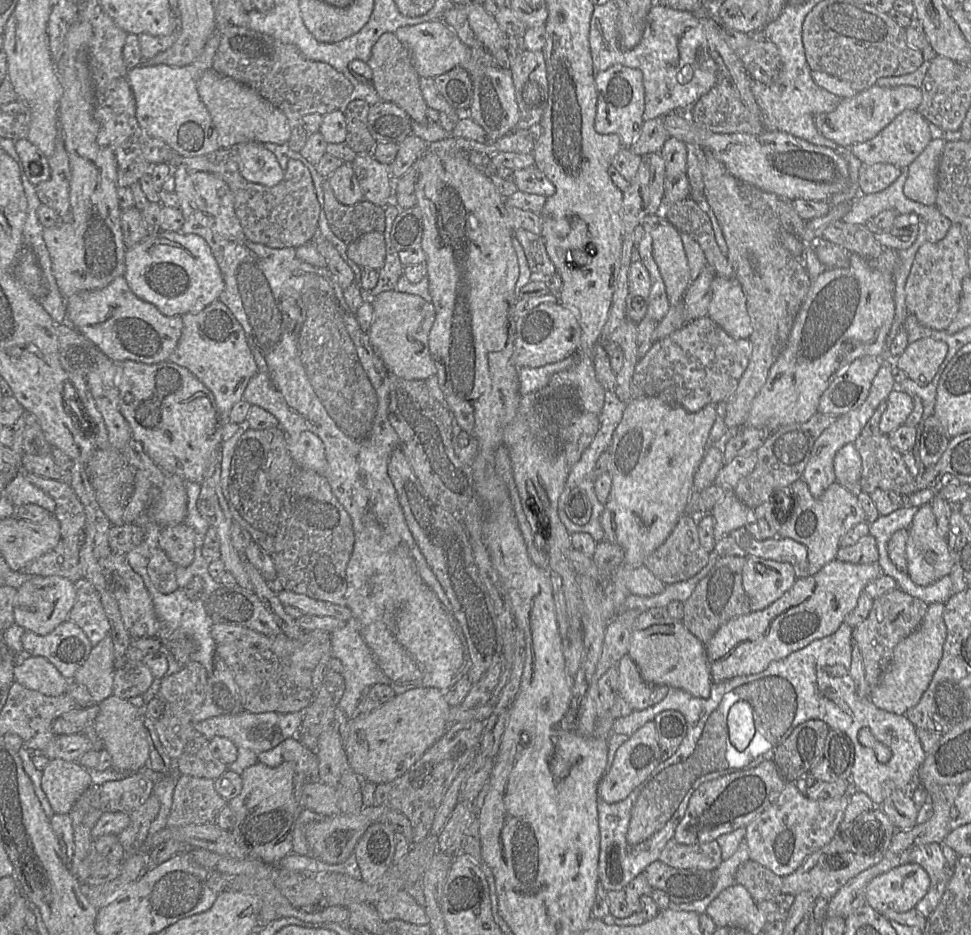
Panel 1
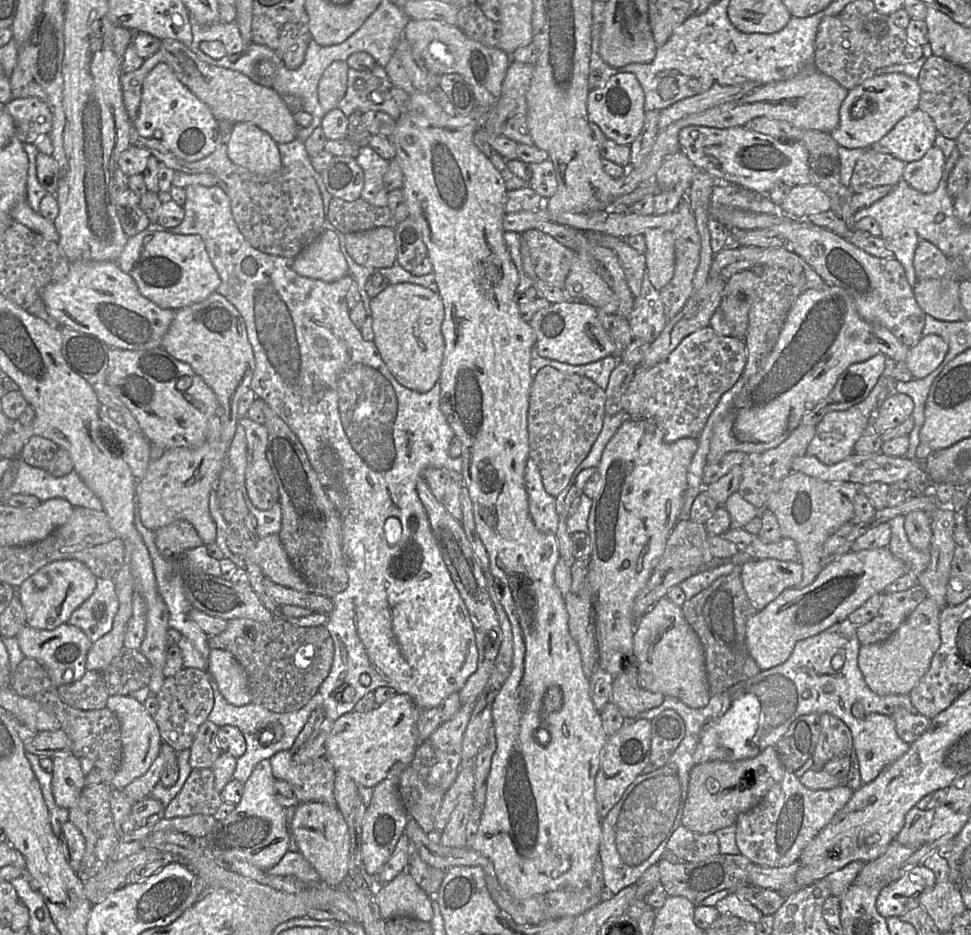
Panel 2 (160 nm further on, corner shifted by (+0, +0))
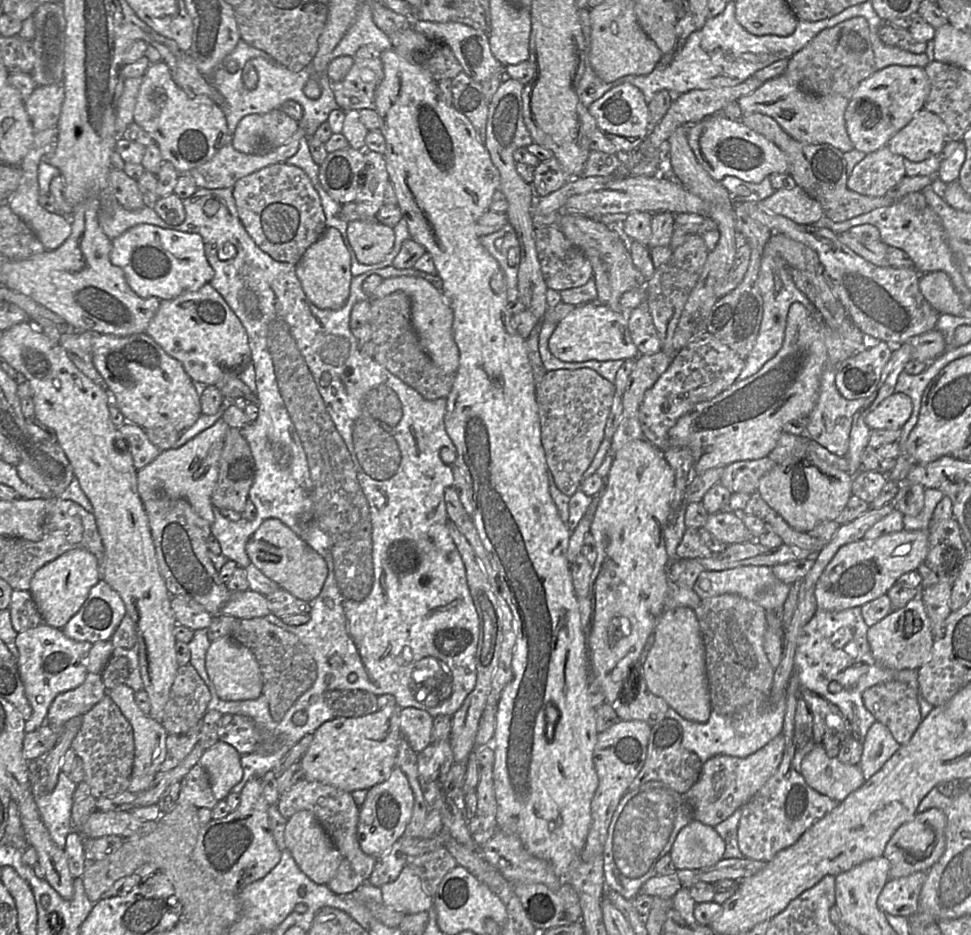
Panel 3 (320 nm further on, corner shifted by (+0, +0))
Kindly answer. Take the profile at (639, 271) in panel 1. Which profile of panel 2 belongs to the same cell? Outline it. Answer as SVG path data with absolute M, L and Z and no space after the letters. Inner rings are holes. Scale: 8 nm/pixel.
M584 232L596 244L611 249L617 255L623 269L628 287L634 297L639 296L642 288L646 260L643 253L630 247L625 239L600 232Z

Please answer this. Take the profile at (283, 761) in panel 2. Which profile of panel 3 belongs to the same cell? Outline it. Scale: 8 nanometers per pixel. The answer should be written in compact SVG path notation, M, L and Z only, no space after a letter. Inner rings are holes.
M298 780L290 790L280 795L277 803L279 812L287 820L295 813L308 810L316 817L341 854L341 863L335 876L327 884L337 895L353 893L367 883L379 858L365 854L357 838L359 807L351 793L317 781Z

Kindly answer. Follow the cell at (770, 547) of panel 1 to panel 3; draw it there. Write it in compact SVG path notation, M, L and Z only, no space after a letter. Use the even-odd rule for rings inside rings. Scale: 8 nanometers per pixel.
M721 511L709 514L704 527L727 545L753 540L753 536L744 524L740 513Z

